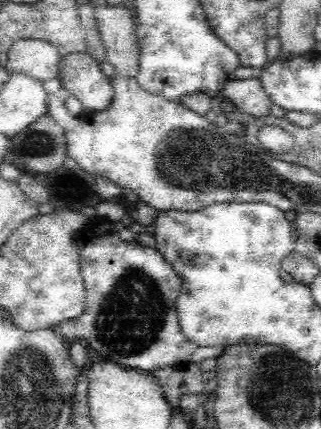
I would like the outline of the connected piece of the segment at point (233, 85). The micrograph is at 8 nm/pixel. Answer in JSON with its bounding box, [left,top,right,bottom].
[221,77,271,117]

